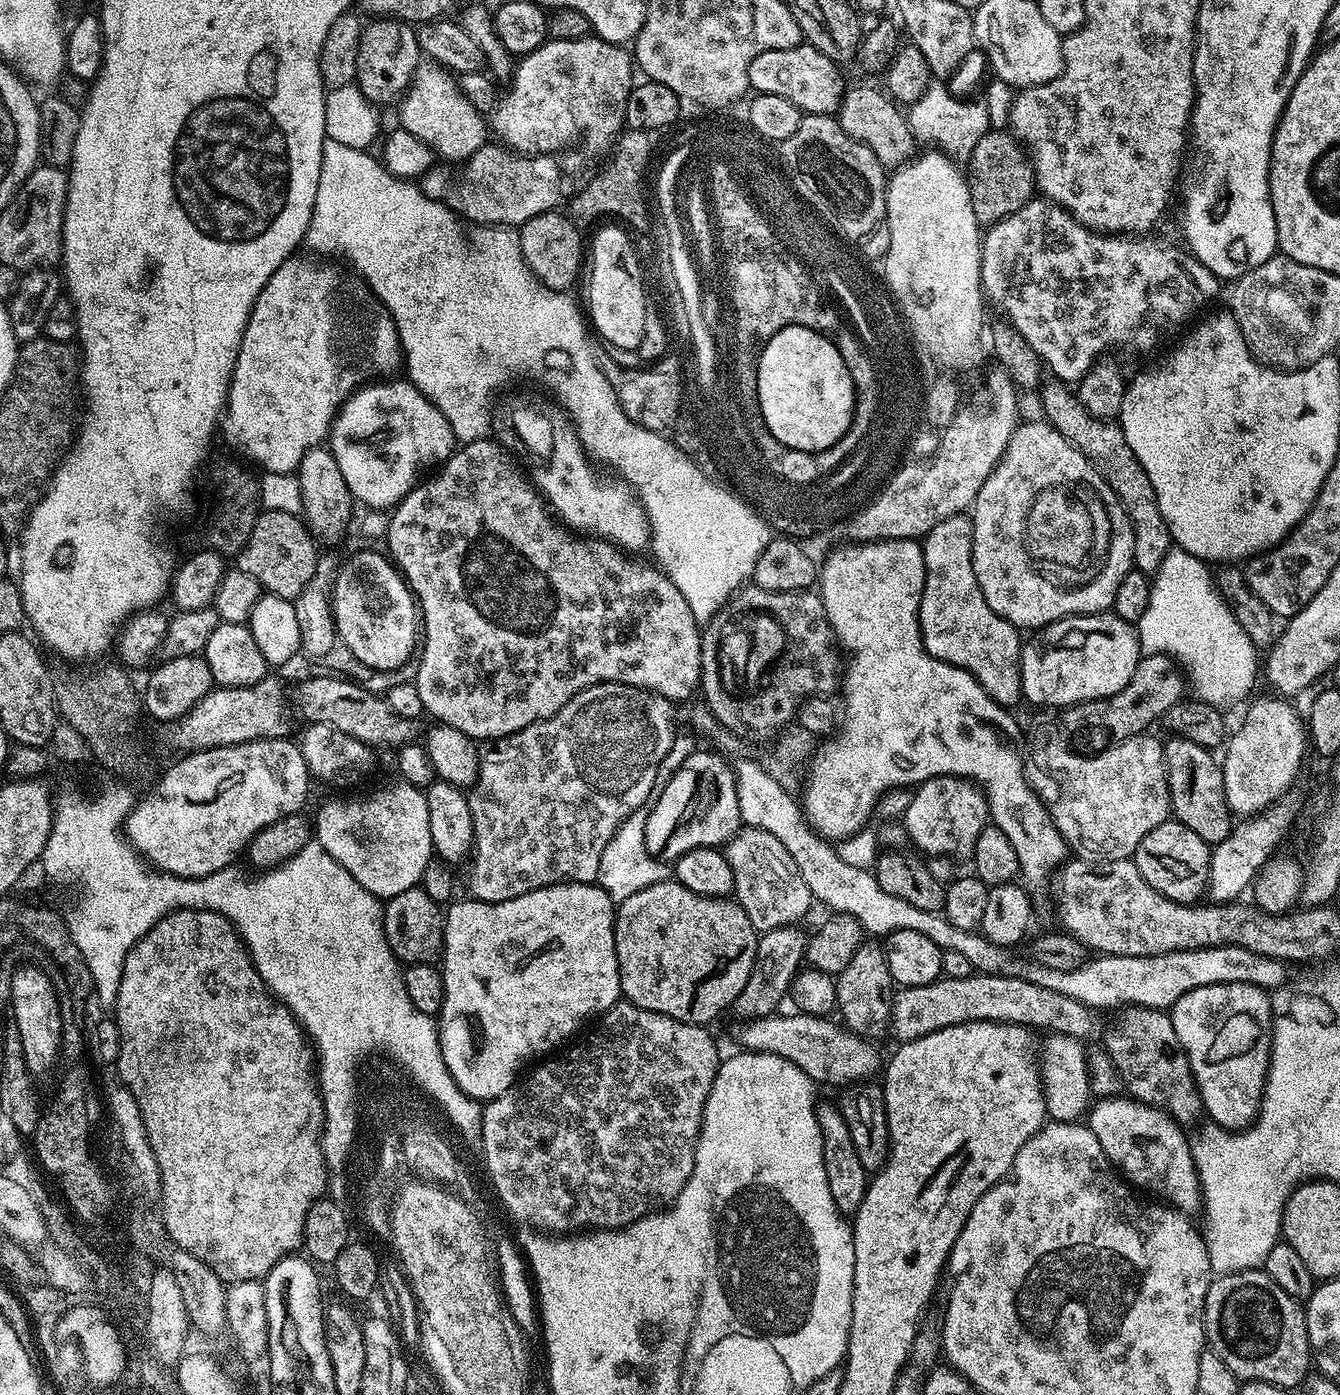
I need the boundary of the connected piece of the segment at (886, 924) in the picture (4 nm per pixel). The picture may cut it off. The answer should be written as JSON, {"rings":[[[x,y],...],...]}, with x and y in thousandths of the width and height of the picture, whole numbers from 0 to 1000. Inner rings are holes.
{"rings":[[[557,543],[557,546],[549,548],[548,553],[549,554],[549,568],[551,569],[551,578],[553,589],[561,594],[567,594],[572,596],[575,596],[576,599],[579,599],[587,609],[591,613],[591,616],[594,618],[596,626],[599,627],[601,635],[603,635],[607,644],[612,644],[623,652],[623,654],[631,655],[640,658],[642,663],[644,664],[646,669],[661,672],[664,669],[669,669],[670,667],[683,667],[687,670],[690,670],[691,672],[694,673],[702,682],[713,681],[715,684],[719,684],[723,687],[726,696],[736,700],[746,700],[761,700],[763,703],[767,702],[767,697],[770,697],[771,686],[761,685],[756,679],[739,675],[734,669],[724,668],[715,666],[708,661],[702,654],[686,652],[685,650],[679,649],[679,647],[675,647],[673,644],[669,644],[666,641],[661,640],[655,635],[654,627],[649,623],[645,623],[639,621],[634,621],[626,613],[626,610],[614,600],[606,596],[602,590],[596,576],[593,575],[592,572],[585,566],[584,561],[580,557],[572,553],[569,550],[560,543]]]}

